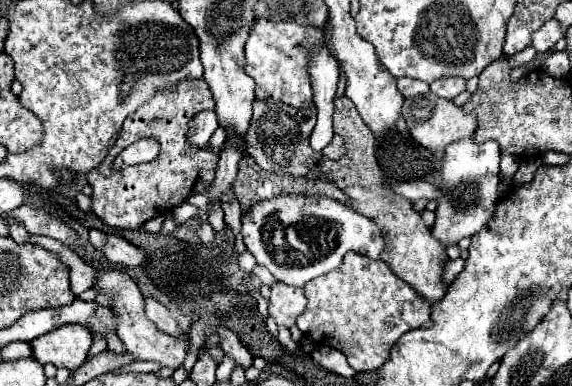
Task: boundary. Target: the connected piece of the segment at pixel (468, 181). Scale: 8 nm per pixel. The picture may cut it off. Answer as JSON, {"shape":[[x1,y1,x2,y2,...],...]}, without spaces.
{"shape":[[465,137,455,141,445,149,443,159,443,197,437,205,437,219,431,227,433,237,441,243,443,249,459,243,463,237,473,237,491,217,493,205,499,201,499,145,489,139,477,143,475,137]]}

